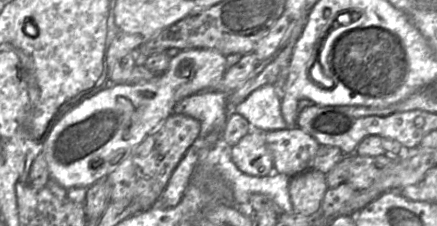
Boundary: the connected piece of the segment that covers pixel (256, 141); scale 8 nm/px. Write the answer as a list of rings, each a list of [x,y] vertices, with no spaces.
[[[252,129],[231,147],[231,156],[238,169],[247,175],[264,177],[274,172],[264,131]]]

